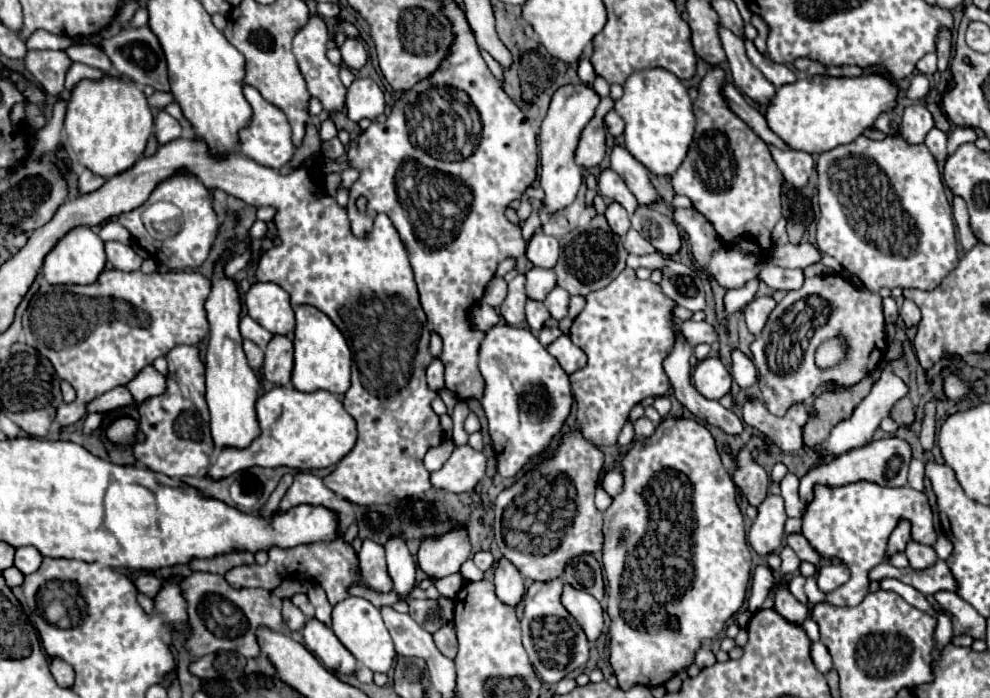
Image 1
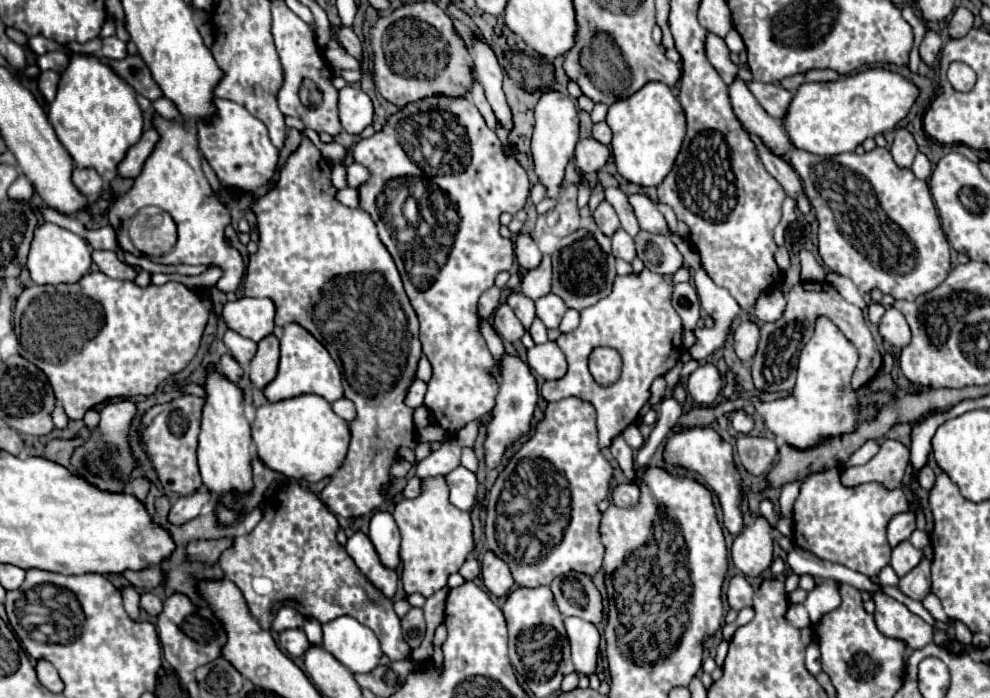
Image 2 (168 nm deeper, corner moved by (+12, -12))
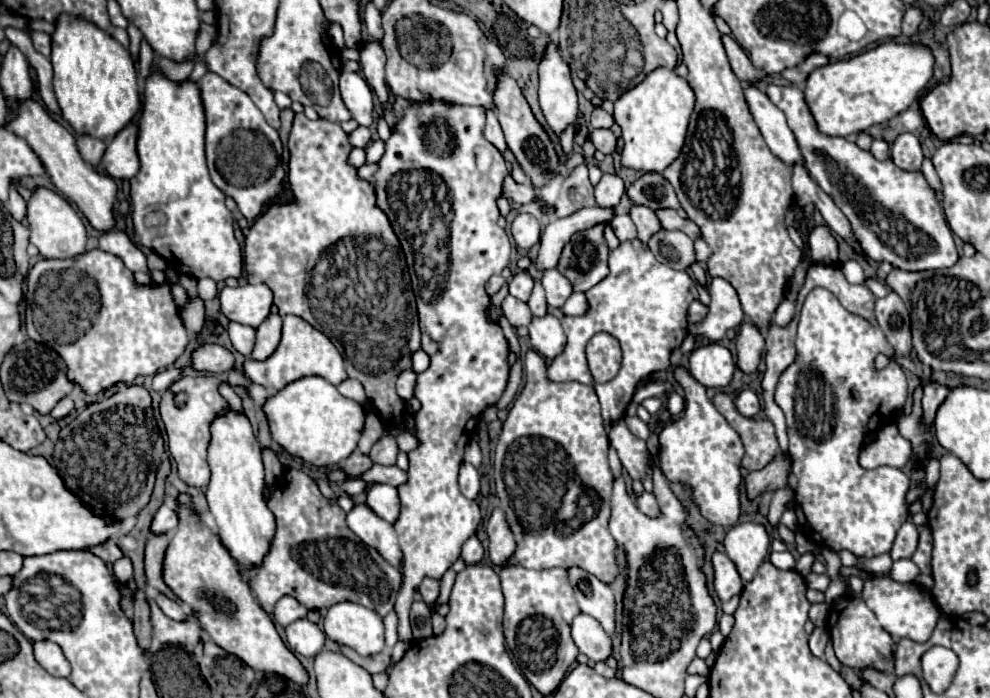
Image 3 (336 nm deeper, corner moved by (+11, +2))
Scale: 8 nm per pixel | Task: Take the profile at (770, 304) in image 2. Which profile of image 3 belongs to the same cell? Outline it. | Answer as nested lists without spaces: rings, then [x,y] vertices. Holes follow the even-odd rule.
[[[782,299],[776,313],[774,313],[774,323],[776,325],[786,325],[794,317],[794,303],[788,299]]]

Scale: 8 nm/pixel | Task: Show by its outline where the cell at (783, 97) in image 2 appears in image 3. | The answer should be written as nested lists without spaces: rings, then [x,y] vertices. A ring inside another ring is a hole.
[[[768,85],[766,95],[786,115],[788,127],[792,129],[804,157],[804,167],[846,215],[852,235],[860,243],[866,259],[876,263],[886,261],[902,271],[944,269],[958,261],[958,251],[944,209],[922,171],[904,171],[896,167],[892,159],[878,161],[870,151],[860,149],[844,137],[818,133],[818,129],[814,129],[814,119],[806,109],[804,93],[796,85]]]

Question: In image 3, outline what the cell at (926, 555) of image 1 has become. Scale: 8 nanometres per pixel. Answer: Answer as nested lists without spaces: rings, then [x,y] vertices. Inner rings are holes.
[[[908,519],[900,529],[898,529],[898,535],[894,539],[894,545],[892,545],[892,551],[890,551],[890,557],[894,561],[898,559],[910,559],[914,555],[918,547],[918,527]]]

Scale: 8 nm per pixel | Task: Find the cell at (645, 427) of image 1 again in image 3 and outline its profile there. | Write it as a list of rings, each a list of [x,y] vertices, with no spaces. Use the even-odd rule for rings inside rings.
[[[624,417],[624,421],[626,421],[630,433],[634,433],[636,437],[640,437],[640,439],[644,439],[644,441],[648,439],[650,429],[648,429],[648,425],[646,425],[642,419],[638,419],[638,417]]]

